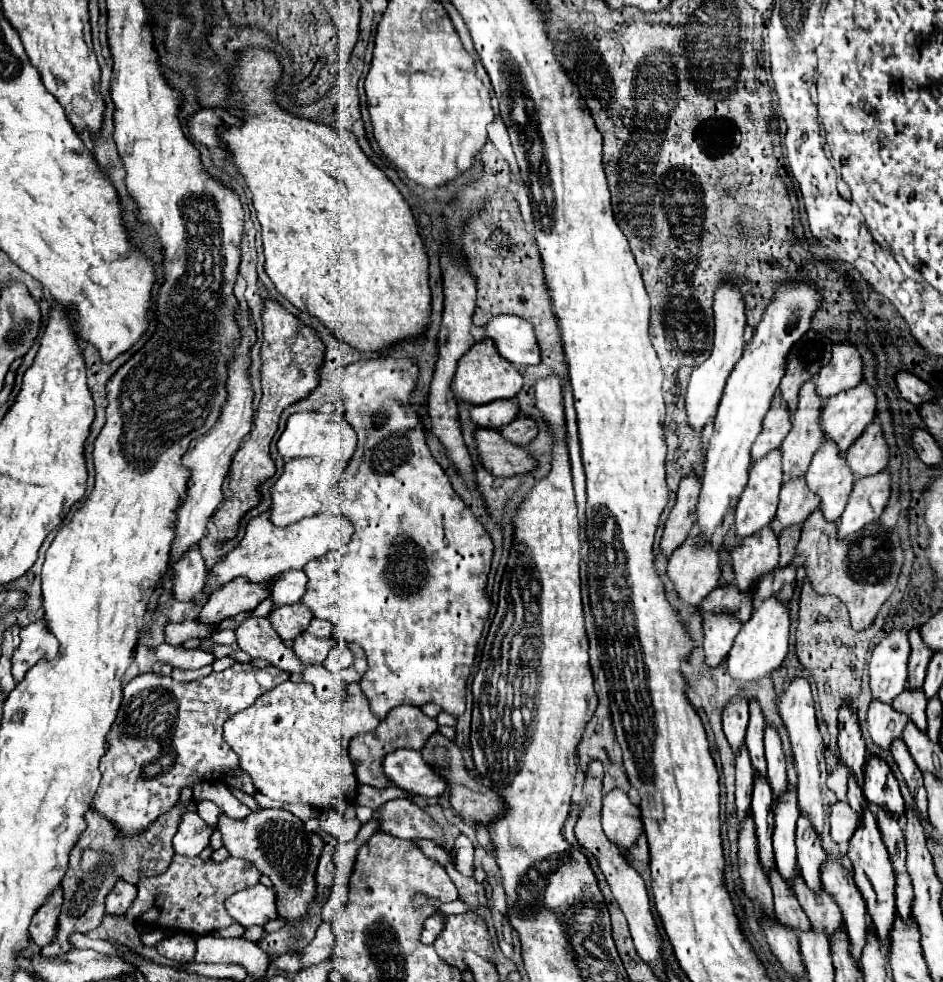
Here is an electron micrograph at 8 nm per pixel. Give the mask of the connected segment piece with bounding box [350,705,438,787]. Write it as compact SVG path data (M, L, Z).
M398 705L394 707L372 733L360 733L350 741L350 759L356 769L356 779L360 785L374 785L386 787L388 779L382 775L382 755L388 755L396 749L420 749L426 739L436 731L436 719L426 717L418 707L412 705Z

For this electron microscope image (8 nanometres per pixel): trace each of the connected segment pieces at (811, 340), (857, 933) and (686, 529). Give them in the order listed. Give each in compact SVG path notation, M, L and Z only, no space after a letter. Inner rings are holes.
M808 331L788 353L786 357L786 373L780 383L780 395L788 403L788 413L794 413L798 403L800 387L814 379L818 371L830 363L832 343L826 335Z
M828 859L826 871L822 871L822 885L842 911L846 935L850 939L850 955L856 963L860 963L868 937L868 919L866 903L862 903L862 895L858 895L858 889L854 887L850 867L838 867L838 863L830 863Z
M686 475L680 481L676 505L664 523L664 535L660 541L660 553L664 557L670 557L690 537L694 525L694 507L698 503L698 491L700 481L696 475Z

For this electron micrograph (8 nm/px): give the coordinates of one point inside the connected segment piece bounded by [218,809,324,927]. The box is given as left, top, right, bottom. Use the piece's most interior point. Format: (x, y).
(275, 841)

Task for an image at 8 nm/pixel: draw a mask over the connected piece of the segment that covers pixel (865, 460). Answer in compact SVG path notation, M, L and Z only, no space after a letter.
M870 423L864 433L854 441L854 445L846 451L846 463L856 479L876 475L886 469L888 461L888 445L882 437L882 429L878 423Z

